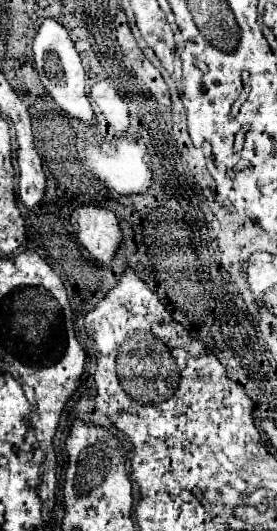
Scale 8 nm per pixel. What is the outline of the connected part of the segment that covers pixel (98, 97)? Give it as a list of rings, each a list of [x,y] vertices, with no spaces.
[[[105,80],[97,82],[91,90],[91,98],[115,132],[123,134],[129,128],[129,108],[125,106],[125,102],[119,98],[119,94],[109,82]]]

